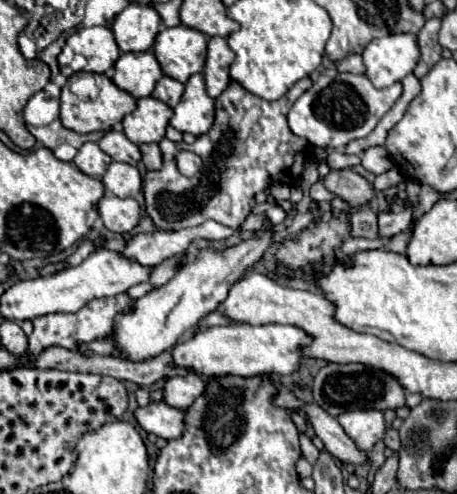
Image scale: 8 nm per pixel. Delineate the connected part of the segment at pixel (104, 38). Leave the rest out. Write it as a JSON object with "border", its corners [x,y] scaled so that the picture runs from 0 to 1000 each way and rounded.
{"border":[[[182,55],[147,79],[125,119],[142,156],[175,144],[230,148],[260,119],[260,95],[234,55]]]}

